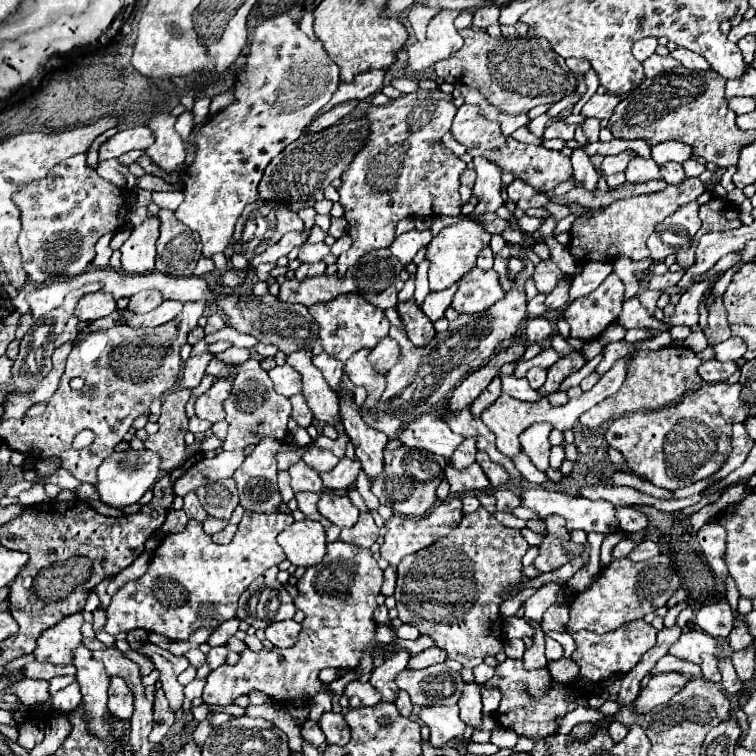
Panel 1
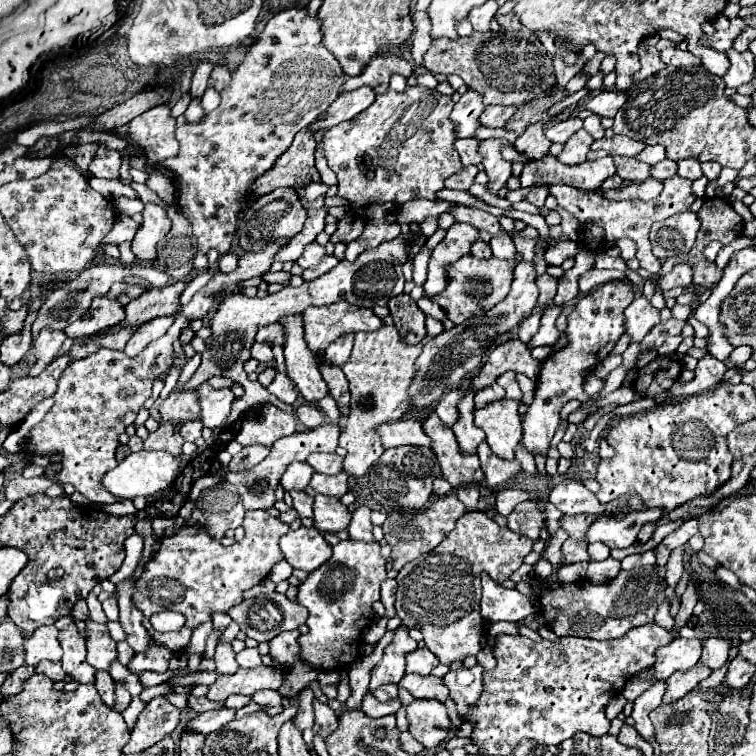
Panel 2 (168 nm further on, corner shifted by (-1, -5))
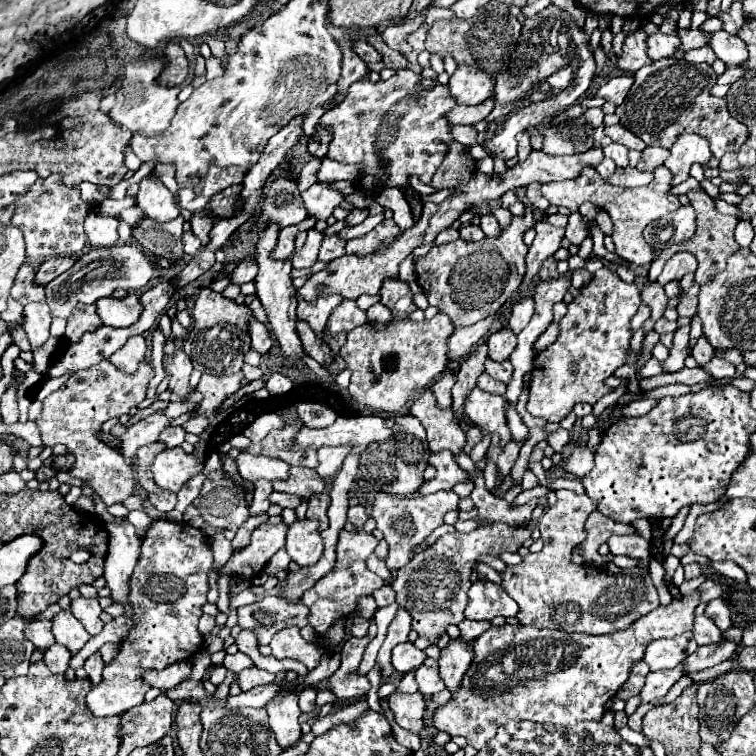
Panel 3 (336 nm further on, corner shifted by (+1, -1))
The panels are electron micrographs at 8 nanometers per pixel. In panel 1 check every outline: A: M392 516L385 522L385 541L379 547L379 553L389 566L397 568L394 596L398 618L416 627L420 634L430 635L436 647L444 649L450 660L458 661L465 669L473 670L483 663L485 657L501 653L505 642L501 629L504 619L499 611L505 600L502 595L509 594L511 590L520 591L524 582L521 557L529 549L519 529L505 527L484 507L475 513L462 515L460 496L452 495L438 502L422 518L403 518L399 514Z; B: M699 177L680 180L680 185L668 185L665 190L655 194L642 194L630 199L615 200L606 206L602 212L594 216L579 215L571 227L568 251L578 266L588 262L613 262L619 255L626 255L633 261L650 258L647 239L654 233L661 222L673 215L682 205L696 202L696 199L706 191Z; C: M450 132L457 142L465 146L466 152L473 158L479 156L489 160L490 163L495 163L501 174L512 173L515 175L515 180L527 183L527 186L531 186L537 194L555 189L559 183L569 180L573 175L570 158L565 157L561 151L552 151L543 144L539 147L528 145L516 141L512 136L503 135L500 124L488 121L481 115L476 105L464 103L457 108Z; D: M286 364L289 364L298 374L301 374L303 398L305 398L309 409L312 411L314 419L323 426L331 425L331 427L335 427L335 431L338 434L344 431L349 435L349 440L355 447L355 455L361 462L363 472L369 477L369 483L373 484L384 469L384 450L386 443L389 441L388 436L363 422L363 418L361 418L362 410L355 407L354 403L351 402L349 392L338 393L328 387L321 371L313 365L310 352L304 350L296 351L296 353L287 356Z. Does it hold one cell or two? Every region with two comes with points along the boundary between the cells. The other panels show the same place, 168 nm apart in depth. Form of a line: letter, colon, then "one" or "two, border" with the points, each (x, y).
A: two, border (464, 515), (458, 524), (447, 534), (429, 546), (407, 554), (396, 567)
B: one
C: one
D: two, border (339, 393), (339, 413), (344, 431)

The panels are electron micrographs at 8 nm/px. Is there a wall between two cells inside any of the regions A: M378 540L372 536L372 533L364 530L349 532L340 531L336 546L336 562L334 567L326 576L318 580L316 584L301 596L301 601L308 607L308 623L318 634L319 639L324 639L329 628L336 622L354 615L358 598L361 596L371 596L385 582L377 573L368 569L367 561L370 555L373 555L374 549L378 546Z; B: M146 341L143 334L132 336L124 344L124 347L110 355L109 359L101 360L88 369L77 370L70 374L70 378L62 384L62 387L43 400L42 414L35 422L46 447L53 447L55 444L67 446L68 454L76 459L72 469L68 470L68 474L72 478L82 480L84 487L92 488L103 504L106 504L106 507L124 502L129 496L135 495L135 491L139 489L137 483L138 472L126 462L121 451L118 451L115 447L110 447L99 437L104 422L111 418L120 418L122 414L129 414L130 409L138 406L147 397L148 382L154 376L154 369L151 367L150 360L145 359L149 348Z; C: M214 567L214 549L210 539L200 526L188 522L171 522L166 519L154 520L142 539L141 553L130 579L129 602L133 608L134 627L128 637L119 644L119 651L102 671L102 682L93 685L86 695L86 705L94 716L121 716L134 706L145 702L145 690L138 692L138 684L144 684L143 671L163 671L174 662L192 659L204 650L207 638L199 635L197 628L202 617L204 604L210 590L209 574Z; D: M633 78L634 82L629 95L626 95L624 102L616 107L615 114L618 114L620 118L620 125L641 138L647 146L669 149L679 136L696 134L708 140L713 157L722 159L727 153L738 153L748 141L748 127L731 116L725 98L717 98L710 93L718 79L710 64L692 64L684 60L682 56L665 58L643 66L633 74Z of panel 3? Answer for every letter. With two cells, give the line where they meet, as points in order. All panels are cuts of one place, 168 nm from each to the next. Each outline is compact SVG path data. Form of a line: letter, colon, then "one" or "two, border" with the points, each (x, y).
A: one
B: two, border (109, 359), (120, 370), (128, 374), (131, 374), (144, 359)
C: one
D: one

